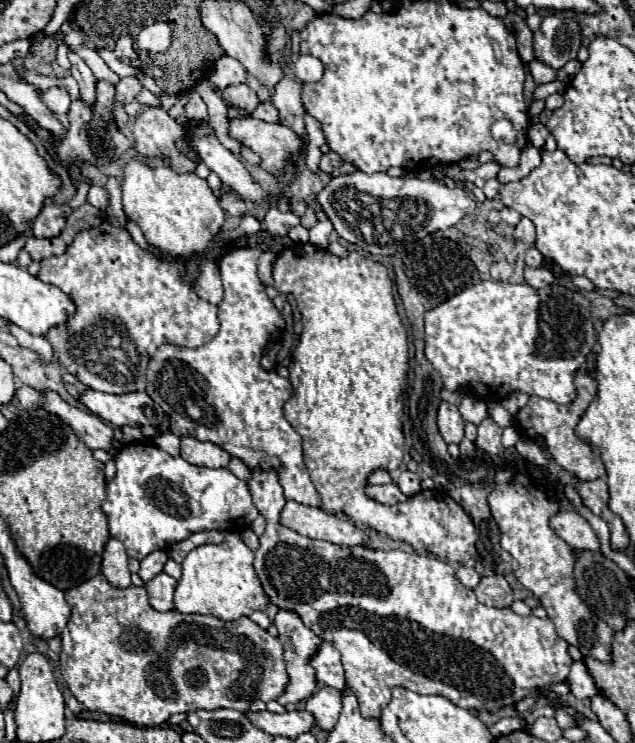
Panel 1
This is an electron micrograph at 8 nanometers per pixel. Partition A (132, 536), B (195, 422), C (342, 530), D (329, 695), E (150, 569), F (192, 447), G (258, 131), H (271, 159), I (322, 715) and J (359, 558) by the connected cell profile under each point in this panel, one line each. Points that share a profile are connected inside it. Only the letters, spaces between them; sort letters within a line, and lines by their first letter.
A
B
C
D I
E
F
G H
J

